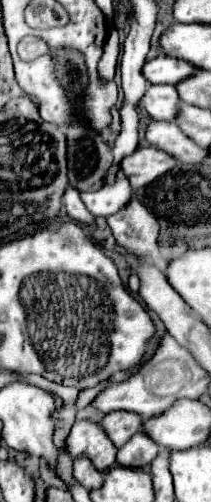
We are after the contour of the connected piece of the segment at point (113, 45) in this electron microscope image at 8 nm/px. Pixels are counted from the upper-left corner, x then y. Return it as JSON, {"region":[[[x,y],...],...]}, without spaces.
{"region":[[[112,29],[106,39],[106,47],[104,47],[104,53],[98,61],[98,75],[104,83],[112,81],[114,79],[118,54],[119,54],[119,33],[116,29]]]}

